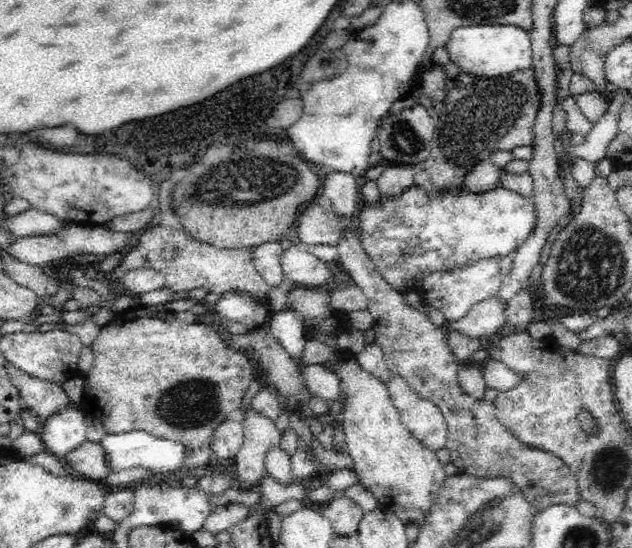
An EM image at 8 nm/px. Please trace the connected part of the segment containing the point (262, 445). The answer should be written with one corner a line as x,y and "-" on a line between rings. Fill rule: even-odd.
251,406
243,412
245,442
235,458
235,470
241,490
257,490
259,480
267,476
265,472
265,454
281,442
283,434
275,428
275,420
263,418

